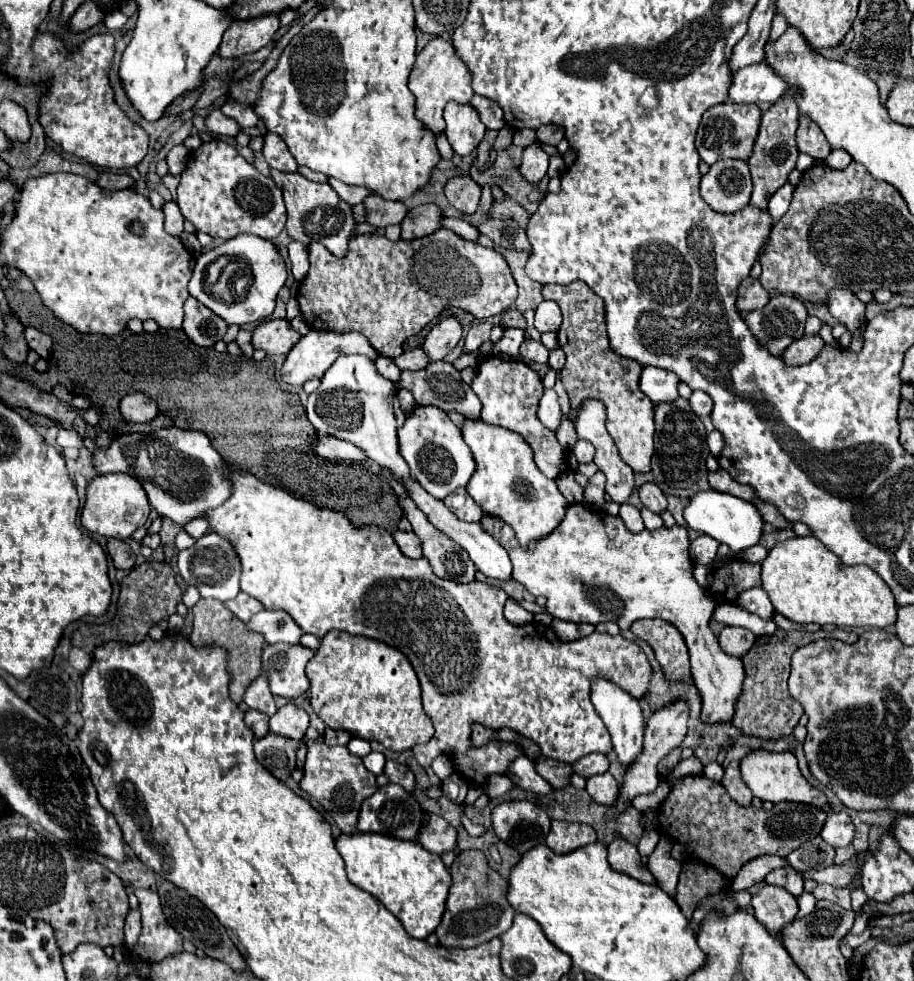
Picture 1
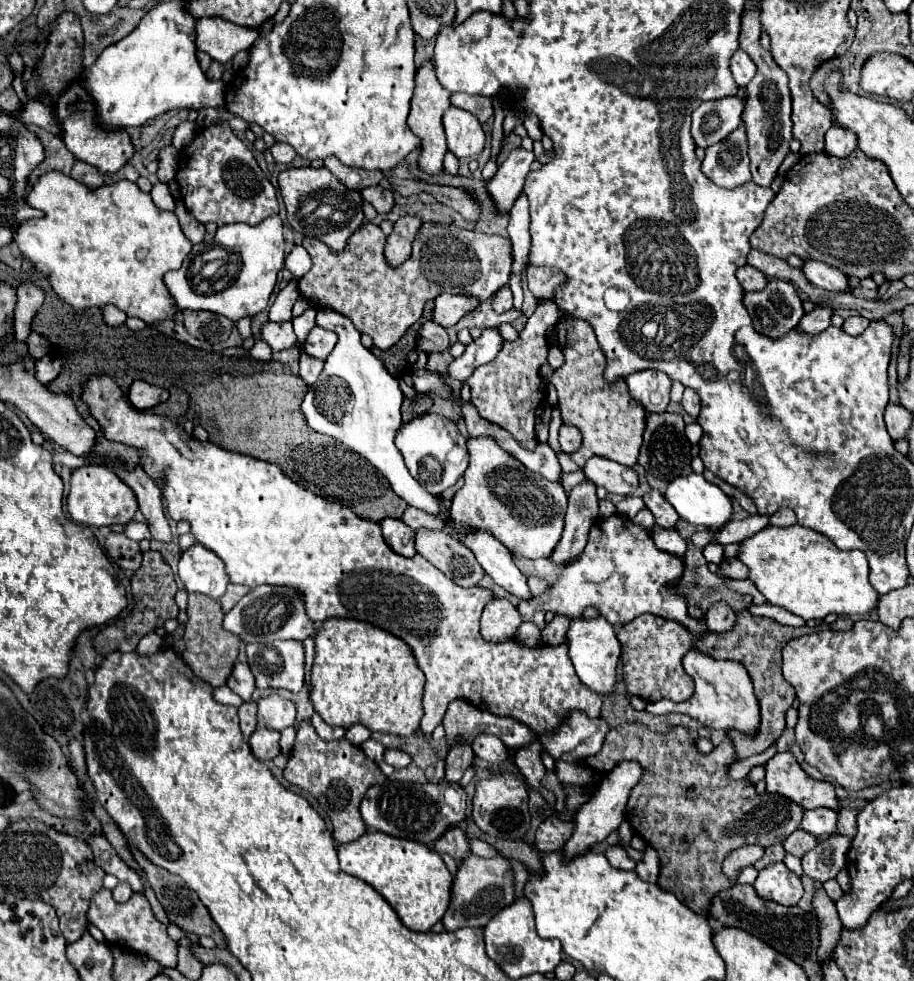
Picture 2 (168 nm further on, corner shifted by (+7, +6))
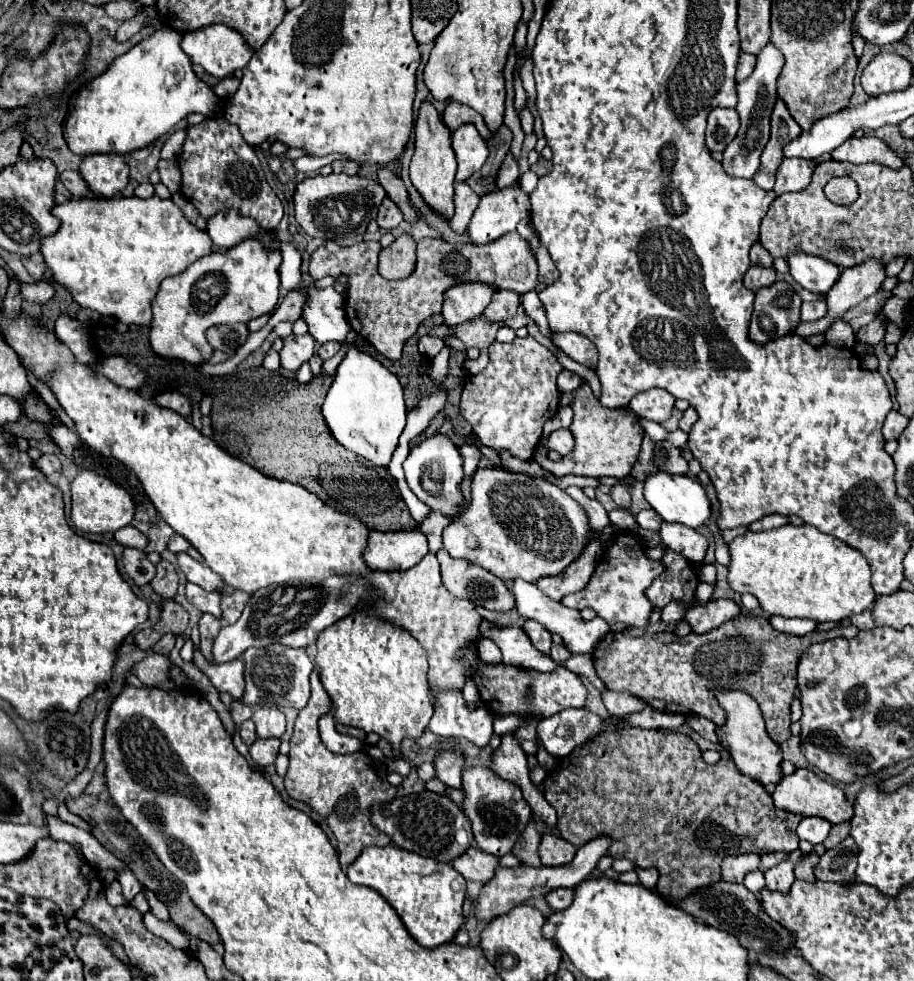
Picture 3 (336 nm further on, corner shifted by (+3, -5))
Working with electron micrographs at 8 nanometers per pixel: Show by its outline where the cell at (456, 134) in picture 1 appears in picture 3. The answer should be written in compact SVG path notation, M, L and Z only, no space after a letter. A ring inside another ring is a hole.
M474 124L458 126L452 132L452 148L458 160L456 180L462 180L462 182L468 180L474 172L478 172L488 158L486 140L478 134Z

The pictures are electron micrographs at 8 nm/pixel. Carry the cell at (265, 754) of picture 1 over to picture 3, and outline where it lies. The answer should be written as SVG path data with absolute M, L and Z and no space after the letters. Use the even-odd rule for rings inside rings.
M258 738L250 746L250 756L258 766L274 764L274 760L278 758L278 746L280 746L280 740L276 740L276 738L268 738L268 740Z

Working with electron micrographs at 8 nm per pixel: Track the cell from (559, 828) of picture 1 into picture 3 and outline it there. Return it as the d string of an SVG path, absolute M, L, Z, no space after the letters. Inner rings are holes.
M548 832L548 834L542 836L538 854L540 854L540 860L542 860L544 866L562 866L562 864L568 864L574 858L576 846L572 846L564 838Z

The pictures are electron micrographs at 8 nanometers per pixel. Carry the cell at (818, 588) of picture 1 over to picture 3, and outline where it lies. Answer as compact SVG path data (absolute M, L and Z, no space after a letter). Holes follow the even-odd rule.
M786 524L768 532L746 532L730 542L730 588L744 594L754 594L766 614L780 614L784 618L808 618L814 622L840 622L850 616L870 610L876 602L876 592L870 586L870 566L858 550L852 550L838 538L822 534L814 526Z

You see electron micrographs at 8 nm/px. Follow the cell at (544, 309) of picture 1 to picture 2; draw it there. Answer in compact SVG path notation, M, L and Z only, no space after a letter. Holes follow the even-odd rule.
M544 301L536 307L534 315L518 333L516 341L504 341L500 353L494 361L478 367L468 377L468 387L472 393L472 405L476 407L478 415L514 435L514 439L524 445L526 449L532 449L538 445L536 441L536 409L540 403L546 401L546 381L540 377L540 367L546 363L548 355L548 337L546 329L554 325L558 319L558 309L552 301Z

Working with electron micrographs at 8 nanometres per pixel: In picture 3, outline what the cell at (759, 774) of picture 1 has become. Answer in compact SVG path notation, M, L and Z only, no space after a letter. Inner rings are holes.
M798 768L794 774L784 776L778 782L776 792L772 794L772 800L782 810L788 810L788 812L794 812L794 814L800 814L800 816L820 816L820 818L828 820L830 824L842 824L842 822L846 822L854 816L852 802L846 800L842 788L838 788L832 782L826 782L826 780L818 778L808 768Z

